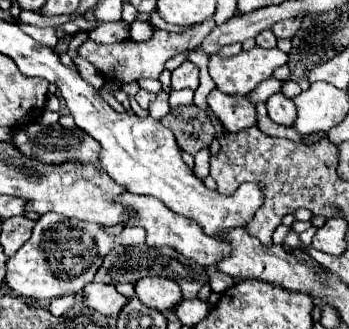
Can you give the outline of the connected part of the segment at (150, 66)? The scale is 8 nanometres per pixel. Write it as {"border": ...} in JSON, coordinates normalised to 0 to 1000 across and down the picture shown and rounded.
{"border":[[[590,64],[585,76],[562,76],[562,82],[533,88],[521,100],[487,100],[487,94],[441,88],[436,112],[424,125],[355,119],[355,125],[338,125],[327,137],[298,137],[298,131],[275,131],[264,119],[246,119],[223,143],[223,167],[252,179],[281,210],[281,222],[304,246],[321,246],[321,252],[384,252],[401,240],[453,240],[453,228],[470,216],[470,198],[481,179],[493,179],[510,161],[527,161],[527,155],[567,143],[613,82],[619,82],[613,64]]]}

